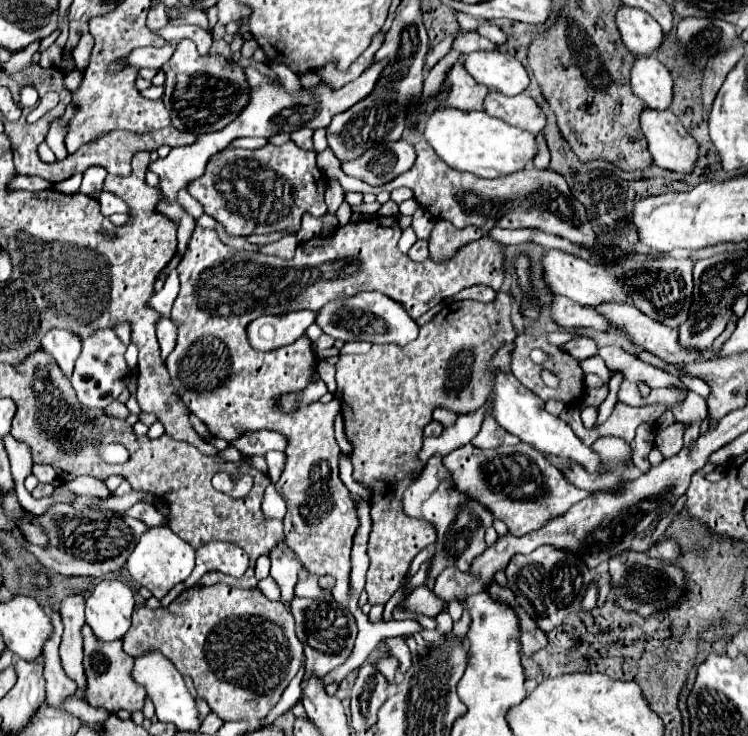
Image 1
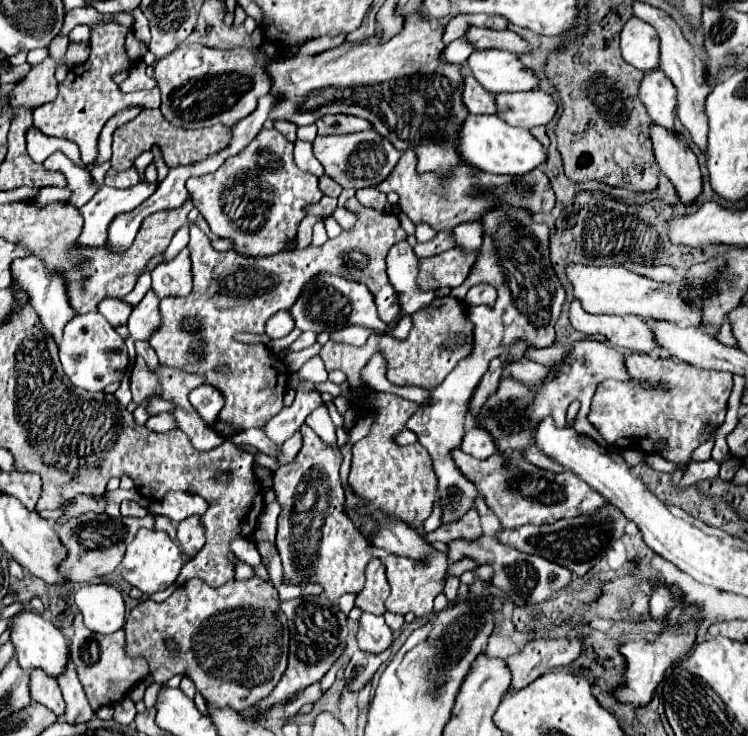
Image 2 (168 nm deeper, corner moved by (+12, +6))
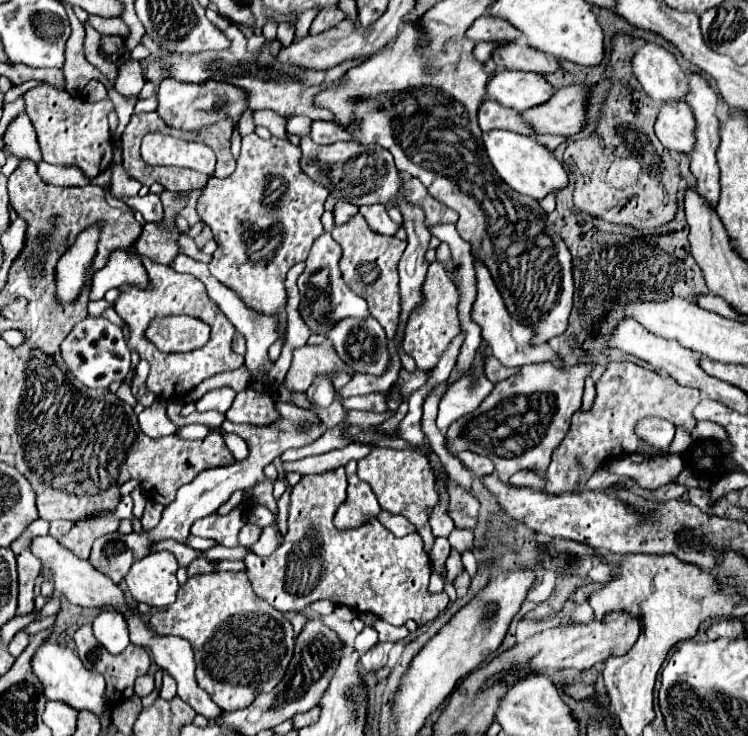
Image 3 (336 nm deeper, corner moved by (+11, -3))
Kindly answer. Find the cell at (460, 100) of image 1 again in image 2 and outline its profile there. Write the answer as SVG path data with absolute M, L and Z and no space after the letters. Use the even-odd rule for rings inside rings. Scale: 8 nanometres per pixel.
M464 75L464 89L462 89L462 101L466 105L466 109L474 115L480 113L496 113L496 105L494 105L494 95L484 91L482 85L472 77L472 75Z

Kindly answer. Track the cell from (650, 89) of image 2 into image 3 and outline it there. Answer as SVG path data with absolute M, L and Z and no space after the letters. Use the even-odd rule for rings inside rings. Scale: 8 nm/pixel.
M671 102L661 106L655 124L655 134L667 150L679 154L691 154L695 146L693 130L695 130L695 118L687 102Z

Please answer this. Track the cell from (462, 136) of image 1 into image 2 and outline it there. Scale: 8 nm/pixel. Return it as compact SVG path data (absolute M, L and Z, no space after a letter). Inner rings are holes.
M468 115L458 131L456 153L466 165L498 175L524 175L546 161L542 145L530 135L530 131L512 127L496 115Z

